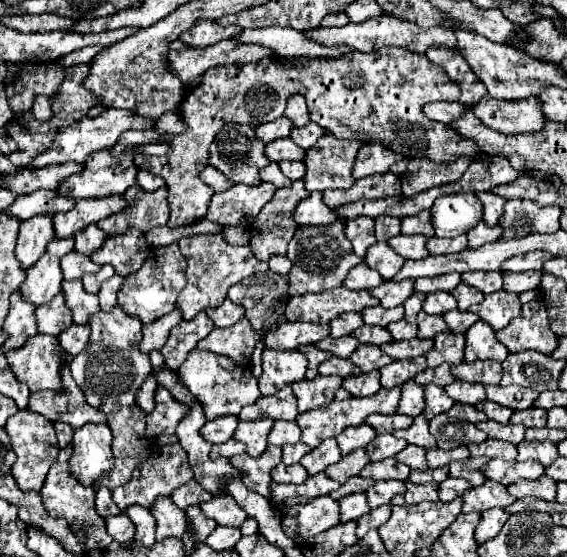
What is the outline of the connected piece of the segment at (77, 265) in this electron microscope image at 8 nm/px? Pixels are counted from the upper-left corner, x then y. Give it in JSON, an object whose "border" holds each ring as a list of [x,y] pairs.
{"border":[[[71,251],[63,257],[61,261],[61,271],[63,271],[63,277],[65,279],[81,279],[85,273],[95,273],[99,271],[101,267],[97,263],[93,263],[87,255],[83,253],[77,253],[77,251]]]}

